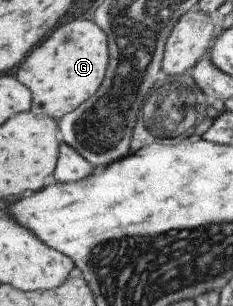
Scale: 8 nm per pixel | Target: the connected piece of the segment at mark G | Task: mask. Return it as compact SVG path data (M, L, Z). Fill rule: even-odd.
M73 19L53 29L31 55L23 59L16 79L31 95L30 113L59 120L82 105L104 79L108 65L106 35L93 20Z

